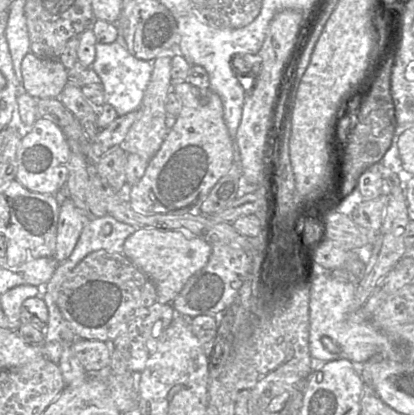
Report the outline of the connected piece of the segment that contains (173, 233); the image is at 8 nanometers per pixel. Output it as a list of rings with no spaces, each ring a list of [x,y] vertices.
[[[138,228],[124,242],[123,255],[154,283],[157,302],[172,303],[183,286],[208,262],[212,246],[185,228],[158,230]]]

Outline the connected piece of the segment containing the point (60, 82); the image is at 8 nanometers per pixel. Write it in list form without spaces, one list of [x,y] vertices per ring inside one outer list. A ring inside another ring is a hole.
[[[29,52],[22,60],[21,71],[21,89],[38,100],[58,98],[68,84],[68,70],[58,59],[41,59]]]

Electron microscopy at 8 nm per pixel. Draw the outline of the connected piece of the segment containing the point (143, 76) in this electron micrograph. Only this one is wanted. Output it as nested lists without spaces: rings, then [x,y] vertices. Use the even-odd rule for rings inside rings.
[[[118,41],[113,43],[97,42],[95,48],[96,56],[91,67],[100,77],[105,103],[113,106],[118,116],[137,110],[142,104],[145,90],[151,78],[152,61],[134,57]]]

